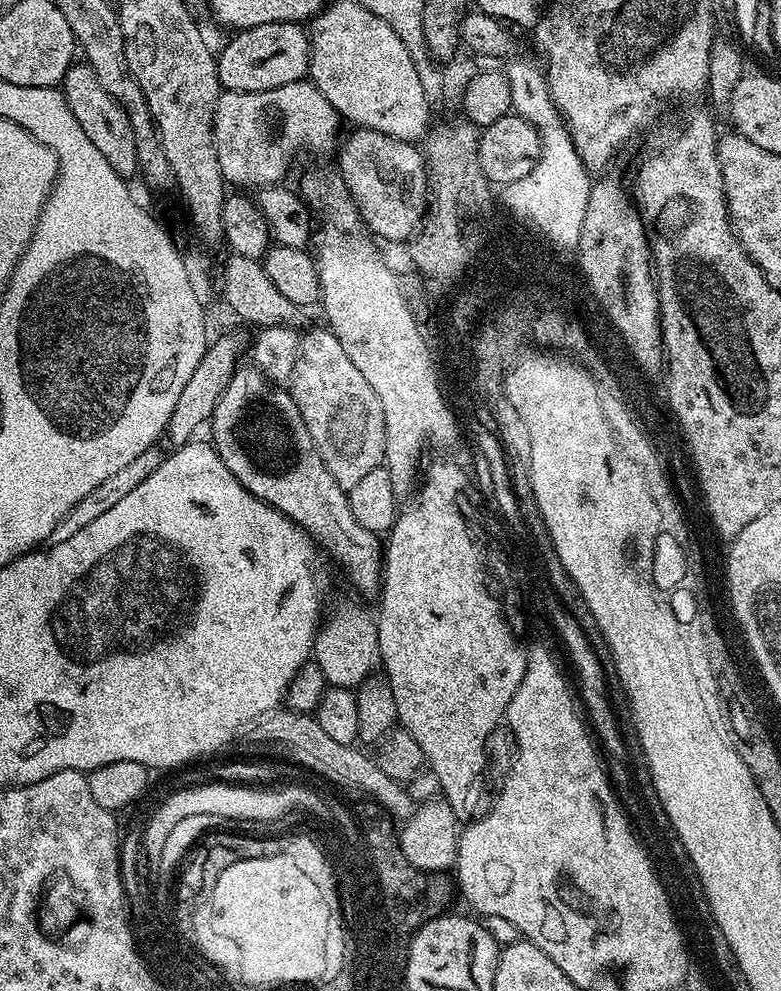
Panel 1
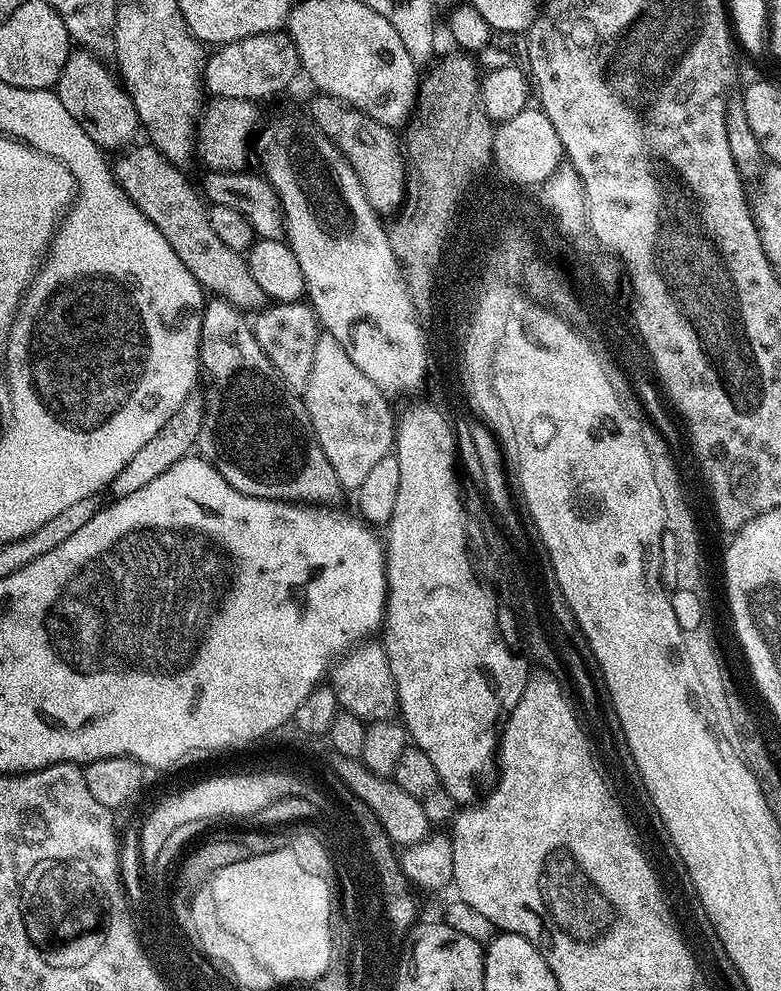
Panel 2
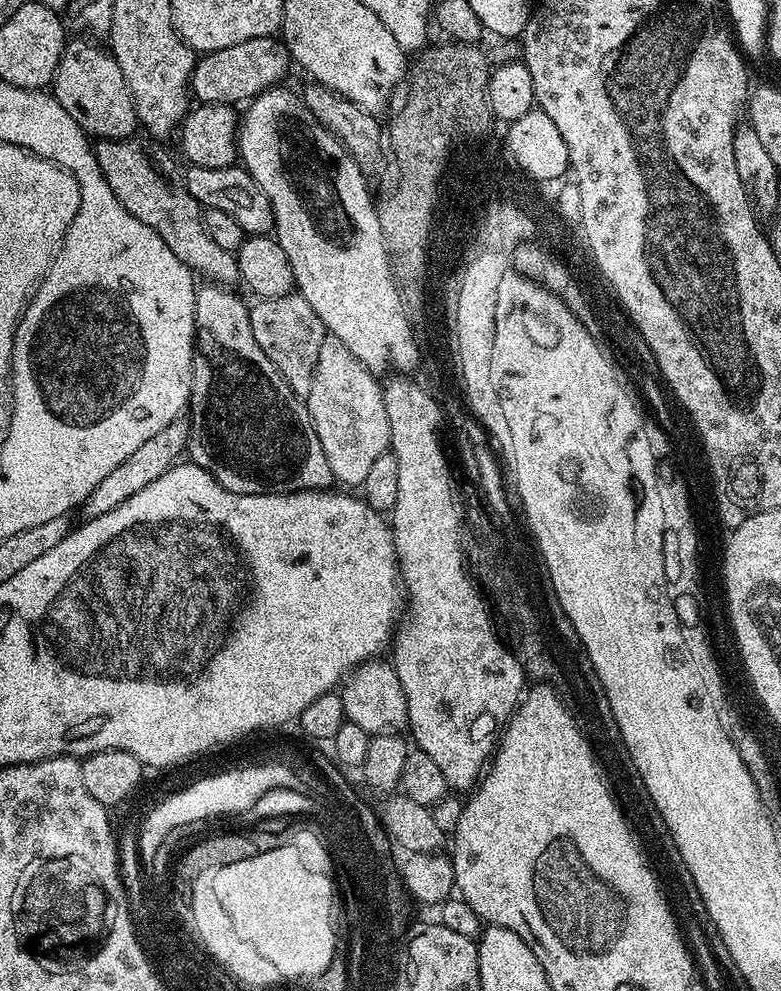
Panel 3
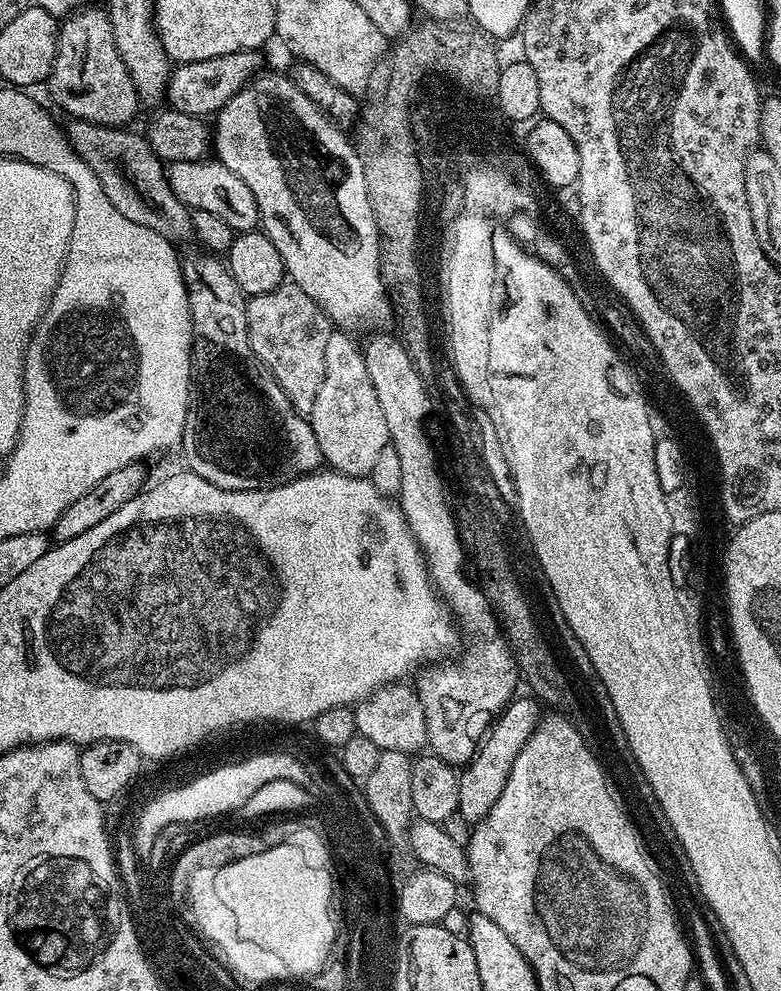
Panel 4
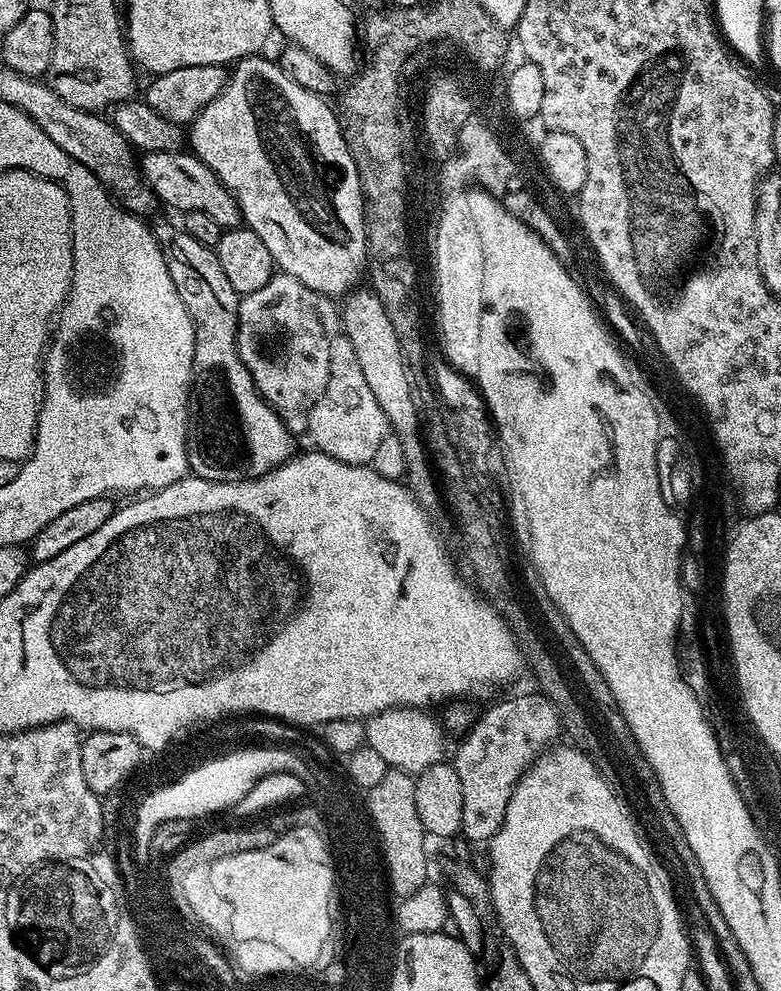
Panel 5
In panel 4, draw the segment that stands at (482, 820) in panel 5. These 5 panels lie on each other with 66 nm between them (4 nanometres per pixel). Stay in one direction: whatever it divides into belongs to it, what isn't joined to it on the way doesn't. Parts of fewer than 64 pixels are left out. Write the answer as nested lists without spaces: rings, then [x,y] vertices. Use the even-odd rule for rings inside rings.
[[[517,695],[512,703],[492,721],[491,728],[480,741],[480,746],[476,749],[470,763],[463,765],[459,773],[458,816],[459,819],[464,819],[468,826],[479,824],[486,818],[486,814],[490,814],[494,802],[498,802],[498,794],[502,794],[502,786],[506,786],[506,778],[510,776],[514,758],[518,758],[522,746],[526,746],[530,734],[542,719],[540,710],[542,710],[541,705],[531,695]]]

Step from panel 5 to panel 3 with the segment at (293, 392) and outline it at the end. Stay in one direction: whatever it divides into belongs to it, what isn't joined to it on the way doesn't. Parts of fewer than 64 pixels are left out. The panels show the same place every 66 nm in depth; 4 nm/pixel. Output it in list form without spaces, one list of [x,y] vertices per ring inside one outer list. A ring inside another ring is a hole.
[[[299,294],[269,300],[257,299],[255,303],[248,313],[254,330],[254,342],[262,346],[262,354],[274,362],[280,377],[292,387],[292,391],[301,398],[307,397],[318,366],[318,350],[322,350],[326,335],[322,318],[314,314],[310,302],[306,302],[306,298]]]

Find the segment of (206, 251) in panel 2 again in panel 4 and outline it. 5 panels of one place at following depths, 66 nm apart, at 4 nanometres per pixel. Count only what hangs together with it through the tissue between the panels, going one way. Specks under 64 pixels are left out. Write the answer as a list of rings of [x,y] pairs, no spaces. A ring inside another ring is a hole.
[[[75,118],[67,122],[68,140],[82,162],[98,174],[98,182],[102,182],[106,198],[114,202],[117,210],[122,210],[123,216],[173,242],[192,236],[192,213],[176,197],[174,190],[170,190],[165,161],[156,155],[141,133],[139,136],[136,132],[128,132],[132,130],[127,127],[111,128]]]

